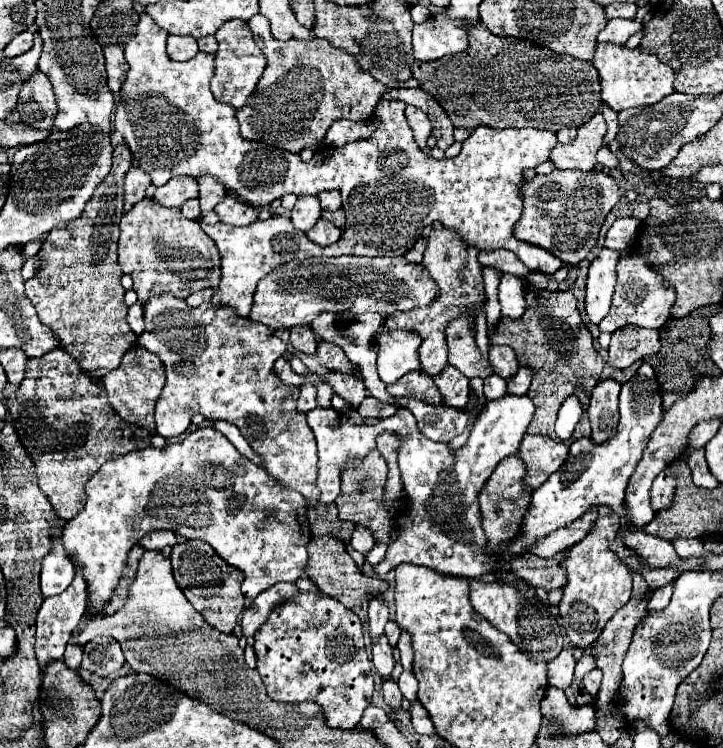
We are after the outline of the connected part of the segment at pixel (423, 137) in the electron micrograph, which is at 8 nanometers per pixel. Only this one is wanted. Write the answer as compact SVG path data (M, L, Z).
M407 105L405 115L407 115L409 125L413 127L415 141L417 141L417 145L419 145L419 149L421 149L425 155L429 155L431 149L429 149L429 145L427 145L427 139L429 139L429 135L431 135L431 123L429 123L427 115L425 115L421 109L413 107L413 105Z

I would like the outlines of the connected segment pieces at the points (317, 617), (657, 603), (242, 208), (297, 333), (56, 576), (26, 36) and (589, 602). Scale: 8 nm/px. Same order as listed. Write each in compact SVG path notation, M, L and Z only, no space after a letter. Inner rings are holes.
M321 591L297 593L271 611L269 619L255 633L253 647L257 655L257 671L273 701L281 701L281 703L313 701L323 707L327 725L337 729L357 727L365 707L371 703L371 695L375 687L373 667L365 651L363 627L357 613L353 613L343 603L327 597Z
M671 583L665 585L665 587L661 587L661 589L657 589L657 591L653 591L653 593L651 593L649 609L661 611L661 609L671 601L671 593L673 593L673 585L671 585Z
M227 195L217 207L215 207L219 219L223 223L229 223L229 225L235 225L235 227L245 227L245 225L251 225L253 221L257 221L259 217L259 209L243 203L243 201L237 201L233 199L231 195Z
M293 327L289 343L297 353L305 353L305 355L313 355L317 349L317 339L311 327Z
M55 539L51 551L43 559L41 569L41 591L43 597L51 597L57 593L63 593L75 577L75 567L65 557L65 547L61 545L61 539Z
M23 31L23 33L19 33L19 35L7 45L7 49L3 51L3 55L5 55L5 57L17 57L17 55L29 51L31 47L33 47L33 31Z
M611 513L599 517L585 541L573 545L567 559L561 561L561 567L567 571L569 583L563 589L565 595L559 603L559 615L563 617L565 633L575 649L591 647L599 639L605 623L631 599L631 573L609 549L609 541L615 539L617 529L619 515Z

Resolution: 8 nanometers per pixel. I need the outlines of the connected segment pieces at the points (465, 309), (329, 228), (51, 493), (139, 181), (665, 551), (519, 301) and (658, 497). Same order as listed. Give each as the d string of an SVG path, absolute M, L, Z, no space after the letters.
M433 229L429 239L427 239L427 249L423 255L423 265L429 271L429 275L435 279L439 285L439 297L427 307L421 309L411 309L411 311L401 311L393 317L385 319L385 325L395 329L403 327L407 331L415 331L417 335L423 337L421 343L421 365L427 375L437 375L443 371L447 365L447 343L445 343L445 327L457 319L457 317L471 317L475 319L479 311L483 309L483 277L481 277L481 263L477 261L479 249L473 249L471 245L465 245L457 233L451 229Z
M319 219L309 231L307 231L307 237L313 241L313 243L317 243L317 245L333 245L339 237L341 237L341 229L339 227L335 227L333 223L329 223L329 221L325 221L325 219Z
M61 349L49 351L41 359L29 359L23 383L19 385L17 391L13 391L7 397L5 407L11 413L11 419L13 419L11 423L17 431L23 447L27 449L29 457L35 463L35 475L37 475L41 491L51 501L57 515L63 517L65 521L73 519L83 509L85 485L87 485L89 477L93 477L93 473L97 473L97 469L101 469L101 465L105 461L111 461L113 457L121 457L125 453L131 453L133 449L147 447L147 441L151 437L149 431L137 429L137 427L125 423L115 413L115 409L109 405L105 387L101 387L95 379L91 379L87 373L83 373L81 367L77 365L77 361L67 351L61 351Z
M133 165L129 169L129 173L125 175L125 203L127 207L135 205L137 201L141 201L143 197L147 197L151 191L151 179L145 171L141 171L141 167Z
M619 531L623 537L623 543L631 549L637 549L645 561L649 561L651 567L667 567L667 565L677 565L681 557L675 553L673 545L669 541L663 541L655 535L649 535L645 531Z
M503 275L499 285L499 301L501 301L501 315L509 319L521 319L525 313L525 279L517 279L513 275Z
M665 469L661 471L661 475L655 477L651 487L651 507L655 509L655 513L667 509L673 503L675 487L677 487L677 473L673 473L671 469Z

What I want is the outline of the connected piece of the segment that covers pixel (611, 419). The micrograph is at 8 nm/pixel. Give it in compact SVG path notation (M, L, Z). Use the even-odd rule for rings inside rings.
M603 379L593 389L589 403L589 419L591 419L591 439L595 443L603 443L611 439L617 431L619 423L619 391L621 383L615 379Z

